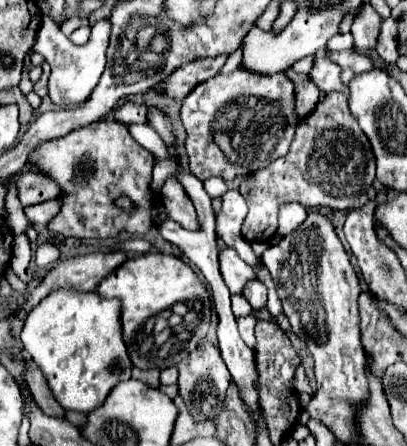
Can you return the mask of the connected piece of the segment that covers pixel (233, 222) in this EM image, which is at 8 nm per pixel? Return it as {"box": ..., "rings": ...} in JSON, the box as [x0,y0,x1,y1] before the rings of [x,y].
{"box":[216,190,262,266],"rings":[[[228,190],[222,196],[222,210],[216,218],[216,232],[222,240],[226,240],[226,244],[230,244],[238,256],[250,264],[250,266],[262,266],[262,260],[258,254],[252,252],[252,246],[248,240],[244,240],[240,226],[242,226],[242,218],[246,216],[246,200],[242,198],[242,194],[238,190]]]}

